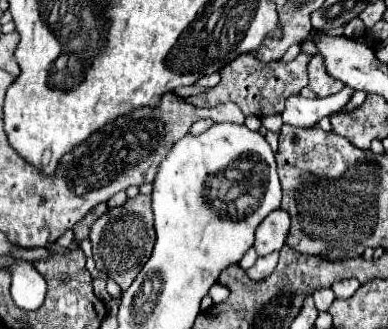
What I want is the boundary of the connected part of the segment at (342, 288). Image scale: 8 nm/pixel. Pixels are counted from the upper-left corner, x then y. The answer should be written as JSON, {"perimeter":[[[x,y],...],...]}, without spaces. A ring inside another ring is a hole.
{"perimeter":[[[343,279],[343,281],[337,281],[331,289],[333,289],[333,293],[337,295],[337,297],[341,297],[341,299],[349,299],[357,289],[359,289],[359,281],[357,279]]]}

